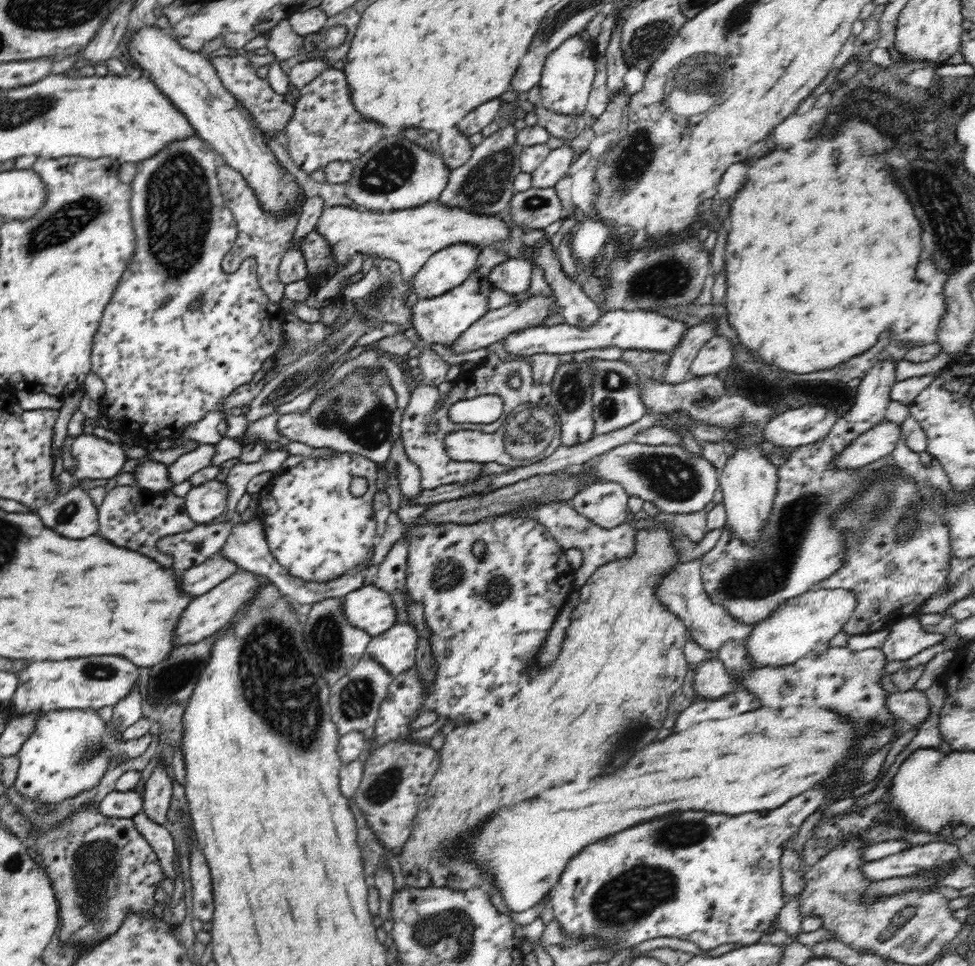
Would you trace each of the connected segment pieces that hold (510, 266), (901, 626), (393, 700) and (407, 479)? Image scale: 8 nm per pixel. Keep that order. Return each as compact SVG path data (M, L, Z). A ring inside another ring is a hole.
M508 258L496 266L492 266L488 281L494 289L504 290L509 295L515 295L528 288L533 281L534 266L526 260Z
M904 618L891 628L884 644L879 648L888 661L904 661L929 646L946 640L944 633L928 633L914 619Z
M502 514L493 516L492 518L480 519L473 523L416 523L410 528L408 533L409 545L407 548L408 556L405 570L407 598L411 602L421 604L423 608L423 624L425 624L427 634L429 634L427 643L429 644L431 661L433 662L433 666L435 666L435 673L433 674L433 679L429 683L426 683L420 677L420 671L418 671L418 667L414 663L406 670L400 672L399 675L392 677L391 683L387 688L386 696L384 696L384 700L382 700L378 709L378 718L374 722L374 734L370 738L370 746L364 748L358 758L362 764L370 759L376 750L383 748L386 744L408 740L410 725L418 715L432 712L438 717L437 720L442 720L445 724L452 723L460 727L468 723L476 723L482 717L488 717L492 714L492 708L497 707L504 700L508 702L508 699L516 698L530 684L530 680L532 680L530 672L535 668L538 654L542 652L544 644L548 640L550 629L568 601L568 596L577 588L575 570L570 567L570 562L566 559L565 549L558 544L558 541L544 525L526 515ZM478 540L486 543L487 557L485 559L476 559L472 555L472 546Z
M400 440L392 447L390 457L394 458L394 462L398 463L398 469L400 469L400 475L397 478L401 494L409 500L416 500L423 490L421 477L417 465L407 458Z

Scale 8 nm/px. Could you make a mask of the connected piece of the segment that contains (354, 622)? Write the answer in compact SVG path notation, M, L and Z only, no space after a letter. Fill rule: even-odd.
M364 585L343 596L341 614L348 626L361 628L372 637L387 631L395 624L390 595L373 585Z

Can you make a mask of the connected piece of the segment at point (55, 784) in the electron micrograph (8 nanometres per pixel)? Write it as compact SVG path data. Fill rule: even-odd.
M68 709L64 711L49 711L38 716L34 722L34 730L22 742L16 752L18 768L14 790L28 802L60 804L63 800L76 797L81 793L92 791L108 772L108 766L119 759L132 759L142 756L156 737L155 730L137 740L122 740L121 736L107 726L104 717L99 716L96 709Z

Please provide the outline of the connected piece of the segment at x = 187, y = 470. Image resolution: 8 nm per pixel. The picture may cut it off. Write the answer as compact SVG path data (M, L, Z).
M201 444L195 450L182 454L174 462L165 466L169 484L180 484L194 472L209 466L214 447L212 444Z

